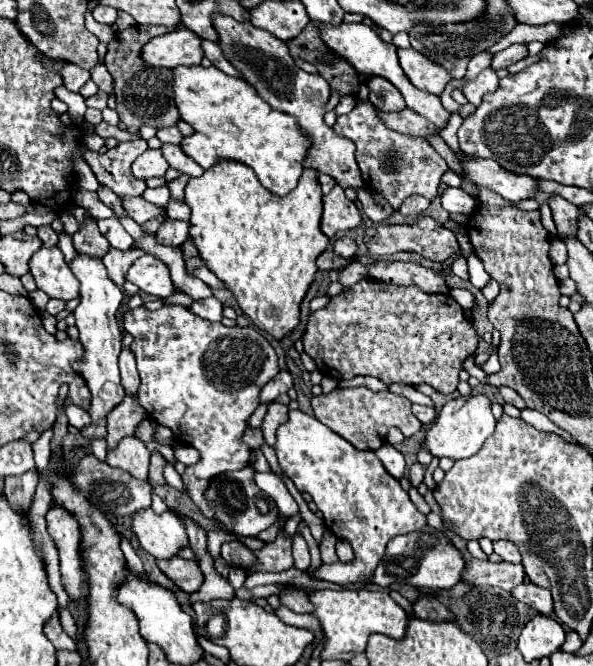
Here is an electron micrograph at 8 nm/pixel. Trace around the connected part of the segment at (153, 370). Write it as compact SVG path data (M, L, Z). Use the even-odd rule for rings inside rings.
M139 306L123 314L123 326L125 332L133 336L131 352L135 354L137 370L141 376L139 404L157 424L171 428L175 440L195 446L199 450L201 460L183 472L183 482L191 500L201 508L203 516L213 518L213 512L209 512L203 492L213 476L227 470L241 470L249 464L251 450L247 444L241 442L241 436L247 428L247 418L259 406L261 388L279 372L277 354L261 330L253 326L227 328L221 322L215 324L203 320L185 306L163 306L159 310L147 310L145 306Z

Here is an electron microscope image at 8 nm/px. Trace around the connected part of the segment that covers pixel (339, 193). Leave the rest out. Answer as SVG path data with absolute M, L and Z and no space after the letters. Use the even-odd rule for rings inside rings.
M335 186L329 194L323 196L323 220L321 230L335 238L337 232L351 230L361 224L361 214L353 200L349 200L341 186Z

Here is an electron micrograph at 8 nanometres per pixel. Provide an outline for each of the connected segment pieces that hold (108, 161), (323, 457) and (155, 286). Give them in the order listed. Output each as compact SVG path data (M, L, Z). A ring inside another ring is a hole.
M129 140L119 142L115 148L109 148L105 154L99 156L99 152L83 150L85 160L93 168L97 180L101 184L107 184L117 196L141 196L145 186L145 180L139 180L131 174L131 164L135 158L147 148L145 140Z
M291 410L289 420L277 428L275 452L283 474L287 474L299 492L309 492L317 508L323 512L323 522L337 538L351 544L355 558L351 562L335 562L319 566L313 578L335 584L373 582L375 568L383 558L387 542L395 536L409 534L425 526L425 514L417 510L409 494L401 488L381 460L371 450L359 450L347 440L331 432L315 416L301 410Z
M143 254L131 264L125 280L133 282L143 292L153 294L157 298L167 298L173 294L173 282L169 278L167 266L151 254Z

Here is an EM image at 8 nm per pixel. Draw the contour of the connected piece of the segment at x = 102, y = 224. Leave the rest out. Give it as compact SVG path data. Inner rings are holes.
M105 218L105 220L99 220L99 230L107 236L109 244L113 248L131 248L133 246L133 238L125 232L125 228L121 226L121 222L117 218Z

